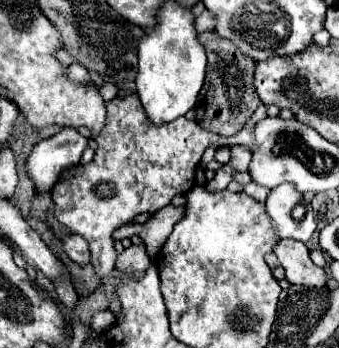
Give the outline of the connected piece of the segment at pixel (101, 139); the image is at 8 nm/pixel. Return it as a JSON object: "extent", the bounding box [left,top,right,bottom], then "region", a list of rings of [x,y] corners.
{"extent":[51,95,267,283],"region":[[[137,95],[115,97],[115,99],[107,101],[105,107],[107,107],[107,125],[101,131],[101,135],[95,139],[99,147],[95,151],[93,161],[87,163],[87,165],[81,165],[81,167],[65,169],[59,177],[59,181],[55,183],[55,187],[51,189],[51,199],[55,203],[55,217],[71,233],[77,233],[77,235],[87,239],[89,249],[91,249],[91,265],[93,265],[95,273],[99,275],[101,283],[103,283],[103,277],[109,275],[115,269],[117,251],[113,247],[113,237],[111,237],[113,231],[119,229],[121,225],[133,221],[135,215],[155,213],[155,211],[163,209],[165,205],[169,205],[175,195],[187,193],[195,183],[195,169],[201,161],[203,151],[209,145],[219,145],[219,147],[223,147],[223,145],[245,145],[251,151],[253,149],[253,127],[257,125],[257,121],[267,117],[267,109],[265,109],[265,105],[261,105],[261,107],[257,107],[253,117],[245,123],[245,127],[237,135],[221,137],[217,133],[205,131],[195,121],[187,121],[185,117],[175,119],[173,123],[153,125],[153,123],[149,123]]]}

